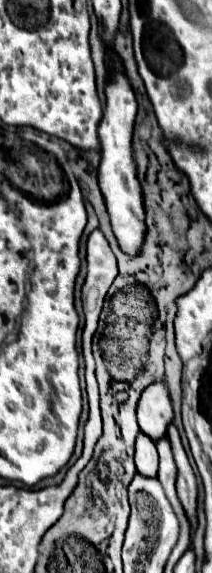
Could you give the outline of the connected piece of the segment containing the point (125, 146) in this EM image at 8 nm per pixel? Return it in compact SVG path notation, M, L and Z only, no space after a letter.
M114 74L112 82L106 86L106 108L104 118L98 126L98 136L102 144L102 162L98 168L98 184L110 214L110 224L114 236L128 256L138 256L142 252L142 244L146 240L146 206L144 206L144 192L142 184L136 174L136 160L132 150L132 130L136 120L136 96L130 88L130 82L124 74Z

